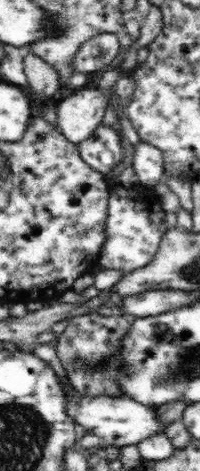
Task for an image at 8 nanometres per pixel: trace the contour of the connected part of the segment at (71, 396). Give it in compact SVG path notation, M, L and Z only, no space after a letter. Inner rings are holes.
M57 342L39 345L33 351L34 356L41 358L47 362L60 380L66 392L66 409L72 418L73 424L82 426L85 434L95 434L105 440L108 445L116 447L136 445L144 438L155 434L155 432L164 432L165 424L159 423L156 414L156 408L148 408L142 406L135 400L129 398L111 398L105 395L105 400L81 400L81 396L77 396L78 390L73 387L73 383L69 380L67 371L63 368L61 359L57 356Z

